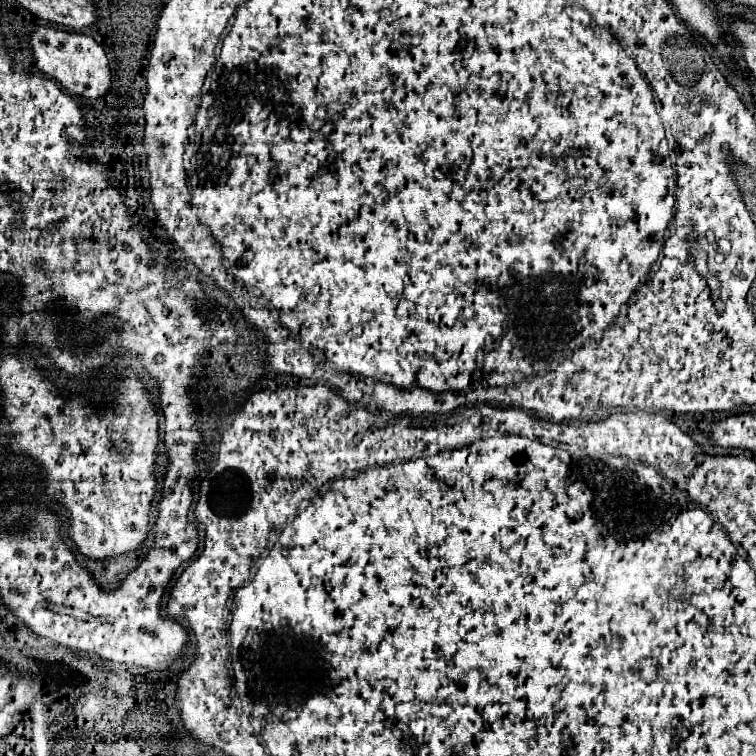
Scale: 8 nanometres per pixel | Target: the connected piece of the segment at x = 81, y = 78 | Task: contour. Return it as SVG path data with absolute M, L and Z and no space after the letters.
M40 25L30 35L30 43L32 43L32 51L36 57L38 69L44 75L60 81L60 85L68 93L98 99L110 91L112 71L110 71L108 57L104 53L104 49L92 37L88 37L84 33L68 33L68 31L58 31L58 29Z

